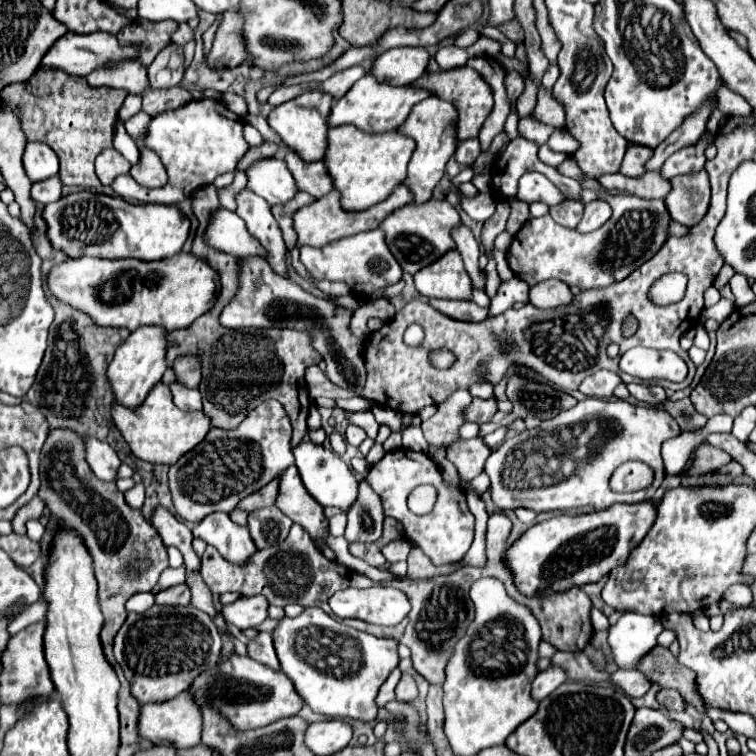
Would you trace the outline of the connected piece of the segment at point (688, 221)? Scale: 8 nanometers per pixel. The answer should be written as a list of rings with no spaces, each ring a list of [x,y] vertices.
[[[707,171],[677,175],[671,181],[671,191],[665,197],[667,211],[673,221],[691,227],[703,219],[709,209],[709,179]]]

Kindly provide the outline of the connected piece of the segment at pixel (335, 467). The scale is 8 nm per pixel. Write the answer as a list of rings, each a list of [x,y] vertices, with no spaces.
[[[303,441],[293,449],[295,465],[299,469],[299,475],[303,479],[303,485],[307,487],[309,495],[323,507],[339,507],[347,511],[351,503],[357,497],[357,479],[353,477],[353,471],[349,465],[341,461],[341,457],[335,451],[327,451],[323,445],[315,445],[313,441]]]

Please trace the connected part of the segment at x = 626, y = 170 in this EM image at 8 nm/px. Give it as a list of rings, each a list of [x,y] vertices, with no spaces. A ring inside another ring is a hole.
[[[627,143],[627,153],[623,157],[621,173],[629,177],[637,177],[645,173],[645,161],[653,155],[651,147],[635,147],[635,143]]]

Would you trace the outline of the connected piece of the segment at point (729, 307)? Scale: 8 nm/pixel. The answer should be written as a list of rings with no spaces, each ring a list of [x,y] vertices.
[[[721,297],[717,305],[703,309],[699,320],[703,319],[705,321],[707,319],[715,319],[715,321],[722,323],[729,315],[731,315],[733,309],[735,309],[735,305],[733,305],[730,300]]]

